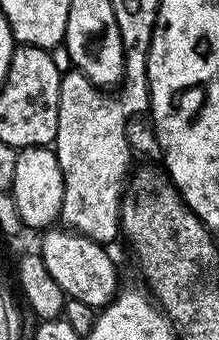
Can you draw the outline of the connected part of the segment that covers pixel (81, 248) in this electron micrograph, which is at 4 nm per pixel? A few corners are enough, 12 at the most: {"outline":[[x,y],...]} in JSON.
{"outline":[[65,227],[39,246],[66,298],[94,311],[119,292],[104,244]]}

